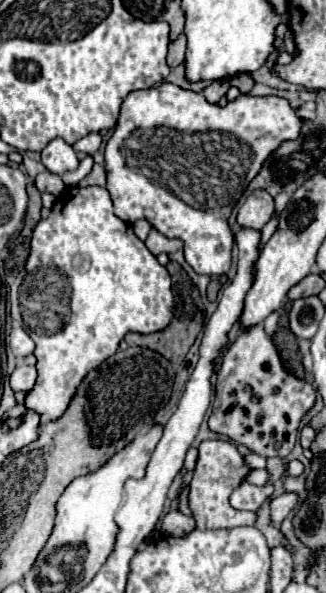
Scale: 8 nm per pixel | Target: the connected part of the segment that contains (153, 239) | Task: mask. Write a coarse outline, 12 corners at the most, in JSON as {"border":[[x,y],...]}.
{"border":[[150,230],[146,238],[148,250],[176,252],[182,248],[180,240],[170,240],[158,230]]}

